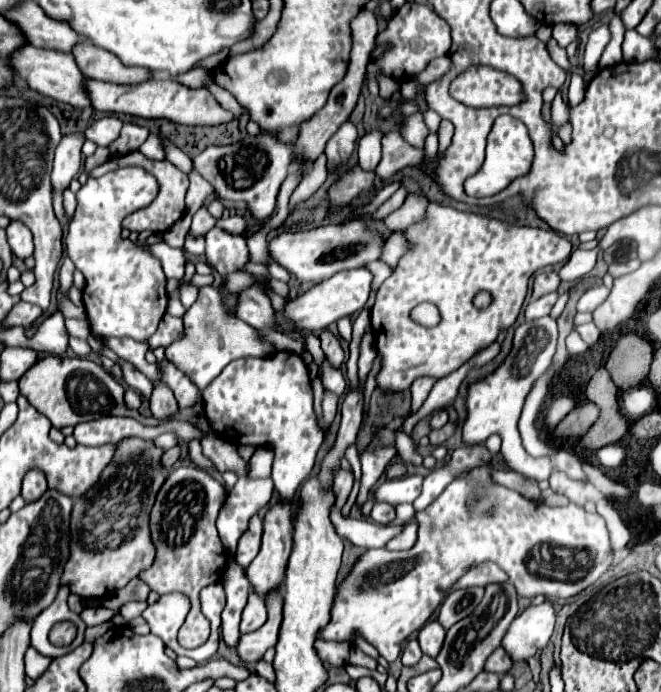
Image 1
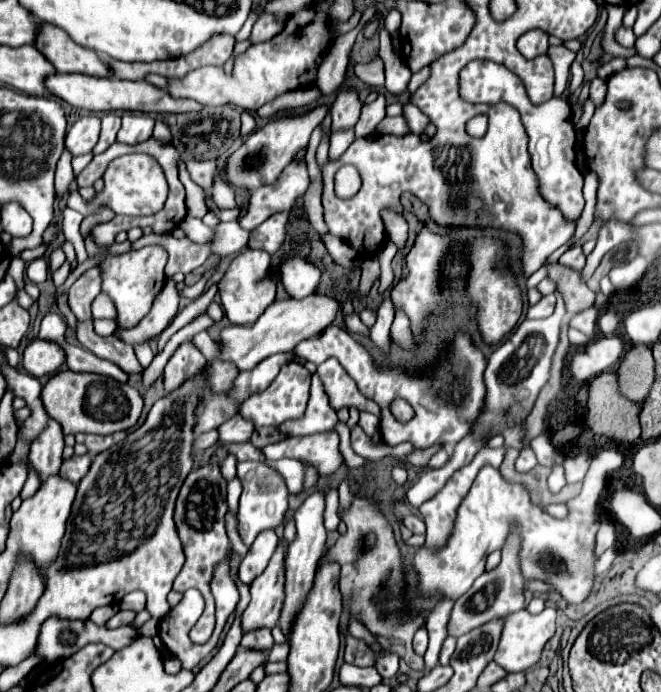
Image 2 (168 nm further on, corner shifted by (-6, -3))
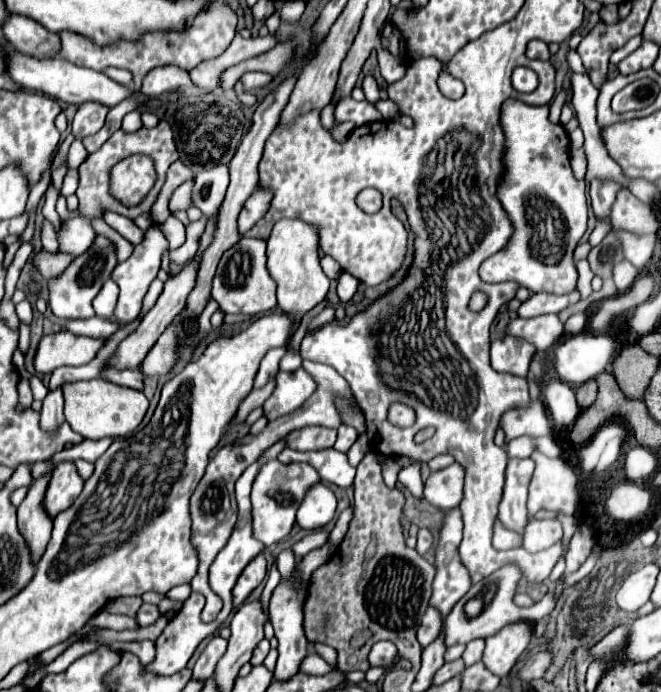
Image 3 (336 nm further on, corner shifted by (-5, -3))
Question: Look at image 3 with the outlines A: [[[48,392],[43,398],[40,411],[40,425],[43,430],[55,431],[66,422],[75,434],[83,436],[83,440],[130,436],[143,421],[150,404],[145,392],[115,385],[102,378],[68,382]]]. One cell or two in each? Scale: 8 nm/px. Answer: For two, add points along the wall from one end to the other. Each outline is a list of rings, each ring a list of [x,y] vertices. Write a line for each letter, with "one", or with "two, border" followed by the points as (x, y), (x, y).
A: two, border (62, 386), (63, 414), (66, 421)

